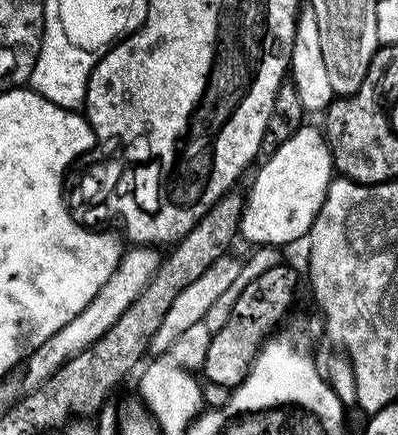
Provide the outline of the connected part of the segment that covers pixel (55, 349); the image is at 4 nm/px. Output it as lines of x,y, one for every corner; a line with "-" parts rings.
138,244
128,248
122,254
120,265
92,299
91,304
87,305
87,308
83,309
75,318
72,318
59,333
53,334
39,349
28,356
25,363
25,366
27,365
25,379
29,383
33,383
29,385
45,382
66,360
91,347
107,329
111,329
111,325
115,325
119,317
130,307
135,297
150,283
155,272
161,267
163,255
158,251
160,250
156,246

